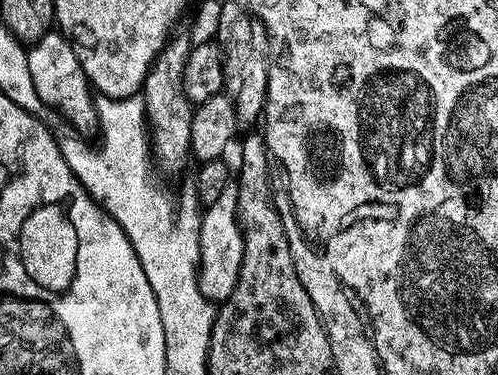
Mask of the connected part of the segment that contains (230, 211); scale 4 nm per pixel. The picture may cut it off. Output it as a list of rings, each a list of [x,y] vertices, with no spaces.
[[[228,183],[225,191],[212,205],[202,210],[199,219],[199,290],[205,299],[212,303],[222,303],[229,299],[241,271],[243,258],[243,236],[237,219],[237,191],[234,184]]]

